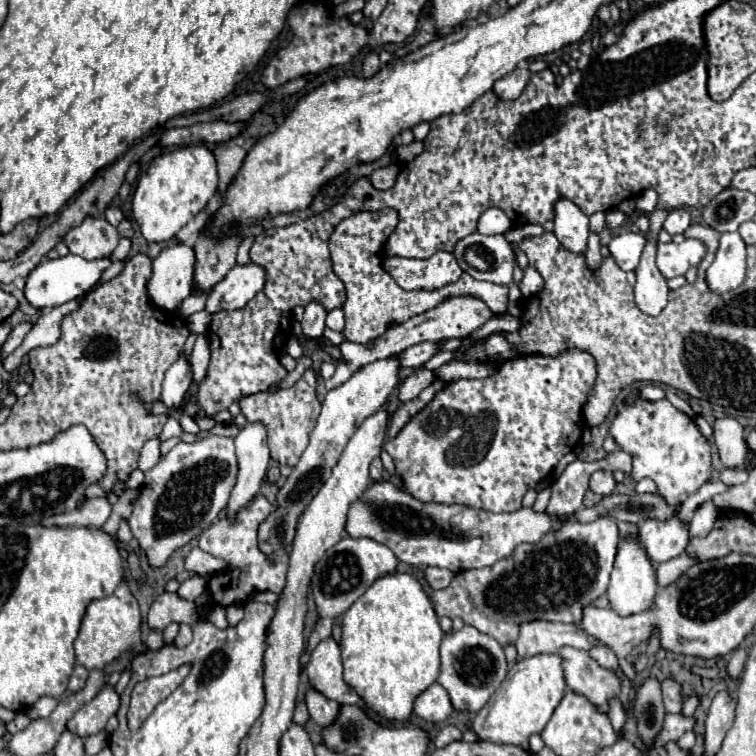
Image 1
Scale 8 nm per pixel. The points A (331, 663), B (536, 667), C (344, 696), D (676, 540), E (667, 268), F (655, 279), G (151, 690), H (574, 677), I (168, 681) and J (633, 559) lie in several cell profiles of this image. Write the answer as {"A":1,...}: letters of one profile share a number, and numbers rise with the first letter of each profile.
{"A":1,"B":2,"C":1,"D":3,"E":4,"F":5,"G":6,"H":7,"I":6,"J":8}

